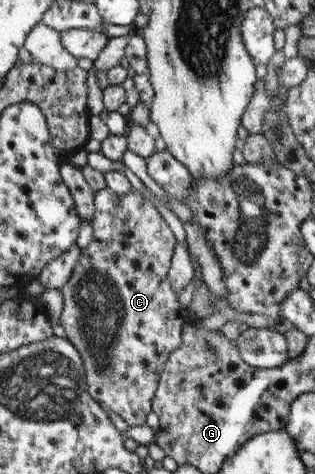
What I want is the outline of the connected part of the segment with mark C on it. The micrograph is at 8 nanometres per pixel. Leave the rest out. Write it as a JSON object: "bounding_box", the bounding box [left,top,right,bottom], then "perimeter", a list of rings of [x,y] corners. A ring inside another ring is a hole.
{"bounding_box":[59,188,184,426],"perimeter":[[[104,188],[95,192],[94,205],[92,241],[81,251],[70,279],[60,289],[64,306],[59,325],[79,351],[82,363],[88,363],[88,383],[92,383],[94,398],[117,413],[128,426],[144,426],[146,416],[154,410],[153,398],[168,357],[182,342],[184,319],[166,276],[177,242],[154,203],[138,191],[130,190],[120,196]]]}

